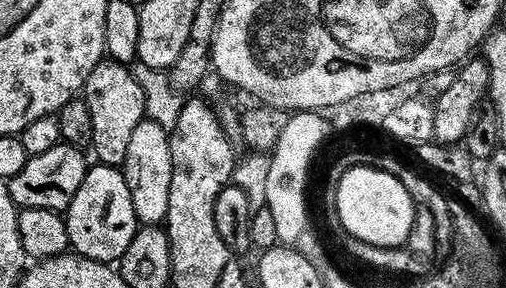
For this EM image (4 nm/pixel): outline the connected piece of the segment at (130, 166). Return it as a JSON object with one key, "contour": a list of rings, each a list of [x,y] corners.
{"contour":[[[144,118],[132,132],[128,154],[124,156],[121,168],[128,193],[132,193],[132,209],[139,224],[158,225],[168,213],[168,189],[172,186],[172,149],[170,136],[156,121]]]}

